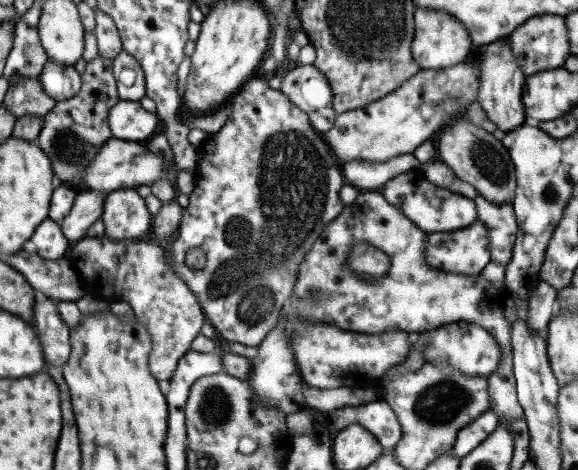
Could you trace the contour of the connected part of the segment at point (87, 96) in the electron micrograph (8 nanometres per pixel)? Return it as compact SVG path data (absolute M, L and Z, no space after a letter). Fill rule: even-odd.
M97 54L92 61L86 62L80 81L81 86L73 98L55 101L54 108L43 116L35 139L36 145L47 155L54 176L63 186L69 183L74 186L101 143L112 137L107 122L108 112L119 101L110 58Z

